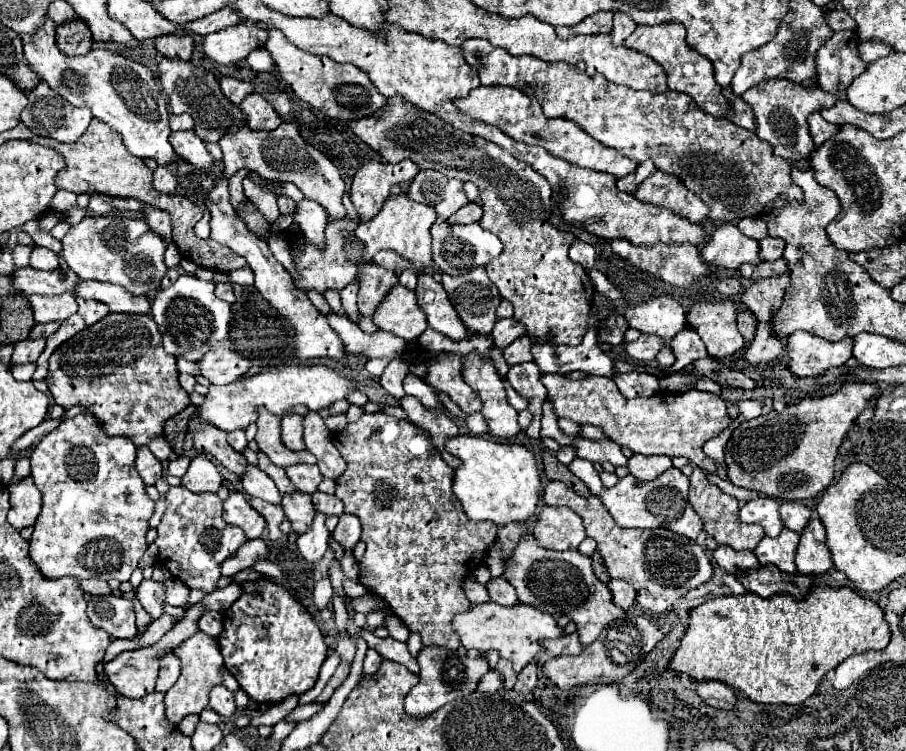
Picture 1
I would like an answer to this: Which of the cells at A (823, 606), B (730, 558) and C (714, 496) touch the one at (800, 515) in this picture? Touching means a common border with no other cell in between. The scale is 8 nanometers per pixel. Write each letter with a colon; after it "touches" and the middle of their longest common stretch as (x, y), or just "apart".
A: apart
B: apart
C: apart

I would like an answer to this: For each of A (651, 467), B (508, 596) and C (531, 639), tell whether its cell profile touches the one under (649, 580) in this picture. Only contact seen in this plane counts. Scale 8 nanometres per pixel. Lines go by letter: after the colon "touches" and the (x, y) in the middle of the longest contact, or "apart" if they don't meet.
A: apart
B: apart
C: apart

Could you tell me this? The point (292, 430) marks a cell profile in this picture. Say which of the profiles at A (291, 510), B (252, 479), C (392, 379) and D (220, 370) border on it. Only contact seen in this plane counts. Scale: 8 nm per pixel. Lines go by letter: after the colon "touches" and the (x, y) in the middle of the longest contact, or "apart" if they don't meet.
A: apart
B: apart
C: apart
D: apart

